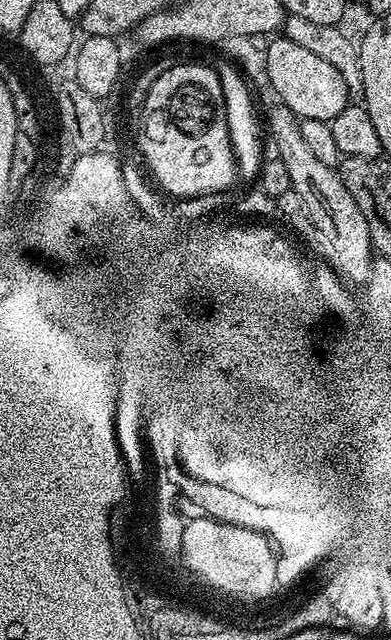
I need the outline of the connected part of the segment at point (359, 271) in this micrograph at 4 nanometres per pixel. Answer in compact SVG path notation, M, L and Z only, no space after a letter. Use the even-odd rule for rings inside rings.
M278 103L276 107L269 112L267 132L269 136L273 135L273 144L277 147L275 156L287 166L291 188L303 198L300 207L309 215L309 220L317 231L317 244L321 247L323 260L350 285L368 285L375 253L367 218L363 218L359 202L355 202L355 198L351 198L351 190L343 186L340 171L319 162L319 158L315 158L315 153L307 147L298 116L285 104Z

